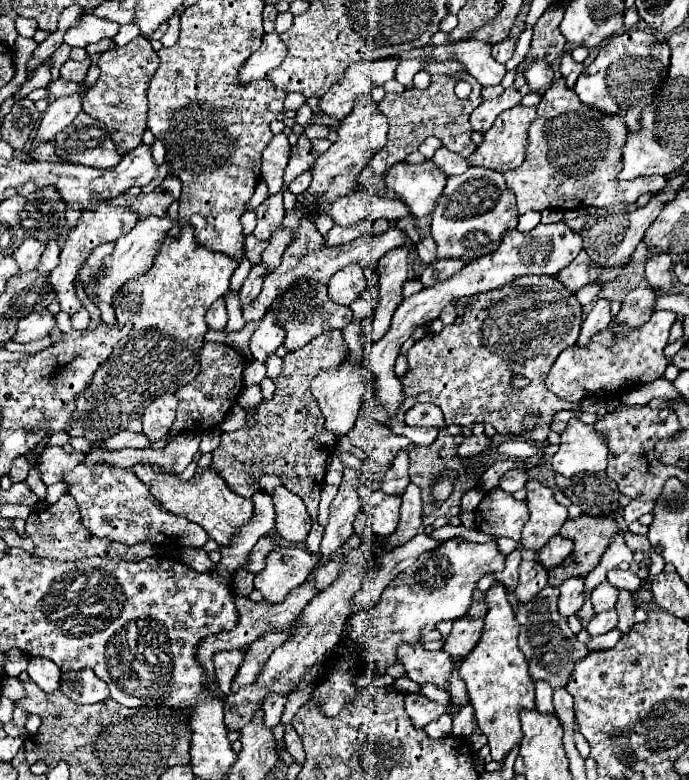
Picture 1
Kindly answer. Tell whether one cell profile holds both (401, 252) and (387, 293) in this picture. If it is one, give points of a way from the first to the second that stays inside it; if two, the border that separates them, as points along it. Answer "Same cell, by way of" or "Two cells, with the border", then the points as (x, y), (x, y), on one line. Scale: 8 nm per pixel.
Same cell, by way of (397, 273)

